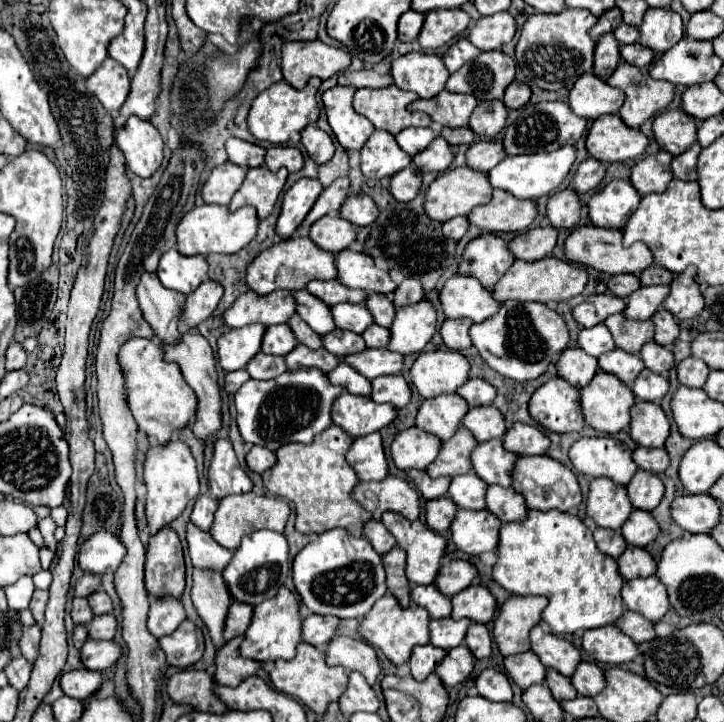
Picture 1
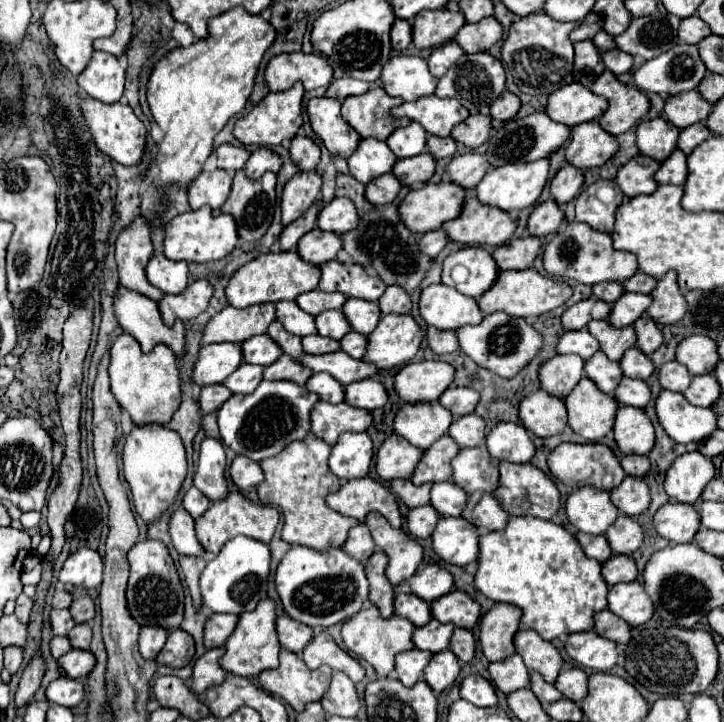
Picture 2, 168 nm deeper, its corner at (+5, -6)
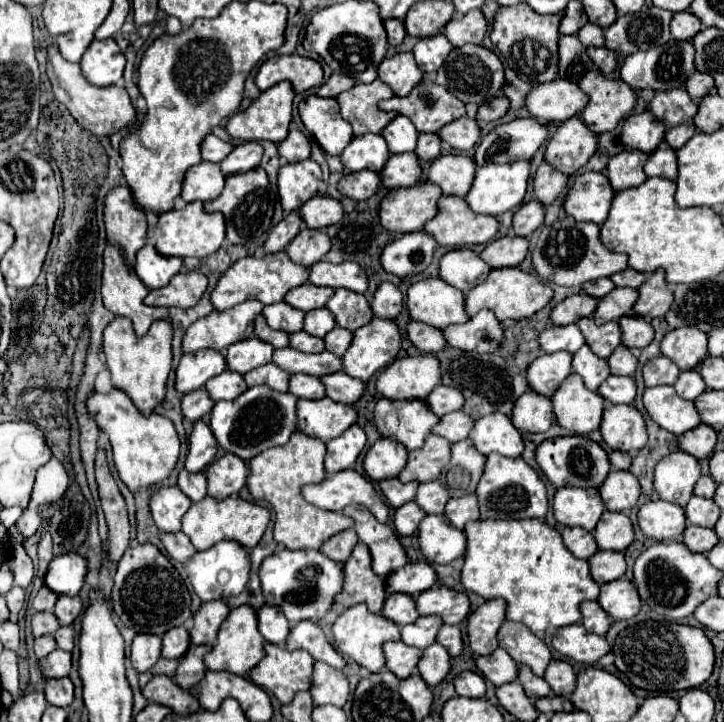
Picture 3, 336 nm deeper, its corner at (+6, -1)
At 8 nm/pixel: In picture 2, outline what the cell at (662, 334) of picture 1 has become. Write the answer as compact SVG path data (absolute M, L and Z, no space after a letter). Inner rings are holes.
M641 315L633 327L637 331L637 347L645 351L645 355L651 355L661 347L663 331L657 327L653 319L649 319L649 315Z

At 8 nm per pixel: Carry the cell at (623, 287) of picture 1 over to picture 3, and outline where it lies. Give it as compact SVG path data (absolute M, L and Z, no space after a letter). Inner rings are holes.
M598 278L594 282L586 282L582 286L582 290L594 298L602 298L606 296L610 290L614 290L614 282L610 282L610 278Z

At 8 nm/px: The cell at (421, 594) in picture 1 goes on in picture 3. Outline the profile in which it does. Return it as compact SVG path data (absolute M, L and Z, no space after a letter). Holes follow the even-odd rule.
M408 594L388 596L384 602L384 608L382 608L382 616L388 618L390 622L398 624L398 626L406 626L418 618L414 600Z

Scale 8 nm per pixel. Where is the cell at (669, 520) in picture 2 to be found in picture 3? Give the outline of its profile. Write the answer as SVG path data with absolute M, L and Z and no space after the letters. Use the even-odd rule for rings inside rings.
M646 502L638 510L638 528L644 536L662 540L674 540L686 528L684 508L674 506L672 502Z

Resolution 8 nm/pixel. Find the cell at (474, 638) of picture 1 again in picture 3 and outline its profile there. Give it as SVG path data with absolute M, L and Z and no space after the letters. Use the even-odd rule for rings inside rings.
M444 624L444 626L438 630L436 640L448 650L450 656L458 656L458 654L462 652L462 632L460 632L458 626Z

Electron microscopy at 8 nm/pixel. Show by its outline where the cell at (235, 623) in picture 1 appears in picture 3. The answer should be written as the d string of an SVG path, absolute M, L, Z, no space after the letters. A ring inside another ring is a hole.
M210 600L202 602L200 610L194 614L194 626L190 630L190 642L192 644L208 644L212 646L216 642L216 634L224 618L228 616L230 608L224 600Z

